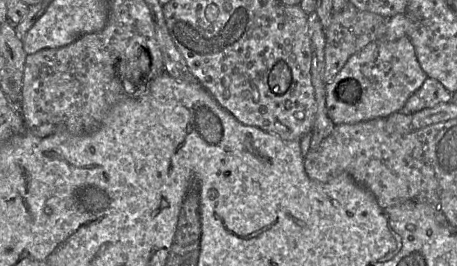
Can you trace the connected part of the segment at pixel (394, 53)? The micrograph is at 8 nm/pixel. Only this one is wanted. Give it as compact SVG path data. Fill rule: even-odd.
M408 36L394 41L377 40L352 55L333 80L326 84L326 108L328 117L335 125L355 124L375 118L386 118L399 112L408 98L417 91L427 79L421 68L415 48Z

